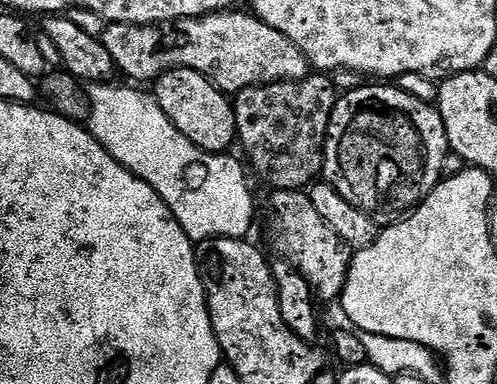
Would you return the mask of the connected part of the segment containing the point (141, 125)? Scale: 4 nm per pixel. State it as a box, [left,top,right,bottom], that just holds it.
[86,82,252,242]

